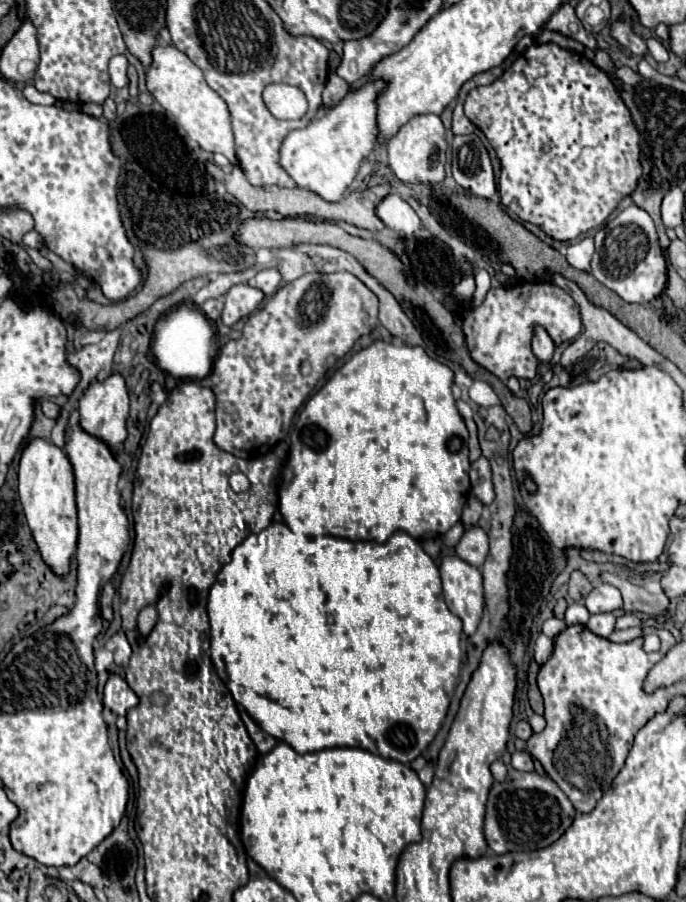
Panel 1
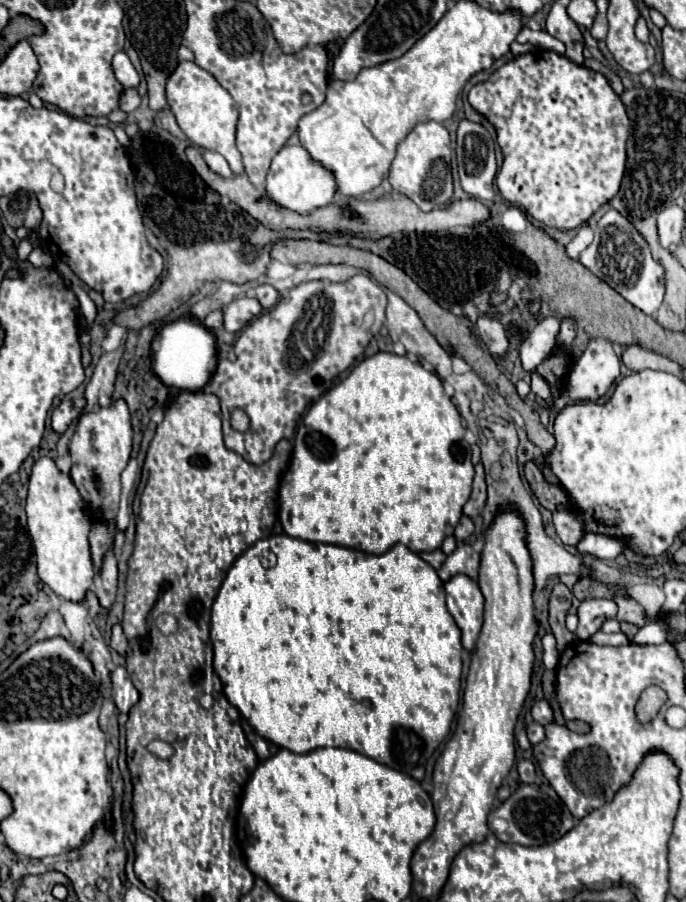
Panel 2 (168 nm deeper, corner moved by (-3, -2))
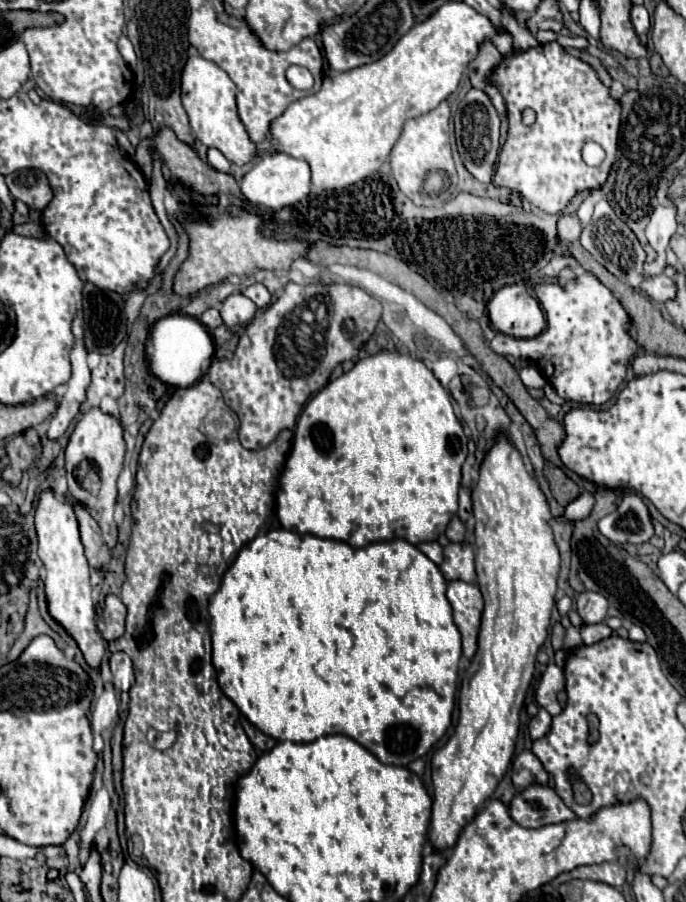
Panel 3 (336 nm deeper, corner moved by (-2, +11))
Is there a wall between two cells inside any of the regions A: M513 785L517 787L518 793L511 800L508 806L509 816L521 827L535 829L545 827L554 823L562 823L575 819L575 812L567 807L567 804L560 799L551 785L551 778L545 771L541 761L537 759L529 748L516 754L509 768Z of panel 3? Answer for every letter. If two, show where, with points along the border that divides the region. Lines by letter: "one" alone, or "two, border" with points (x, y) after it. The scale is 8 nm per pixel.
A: two, border (550, 783), (540, 784), (533, 781), (518, 790)

